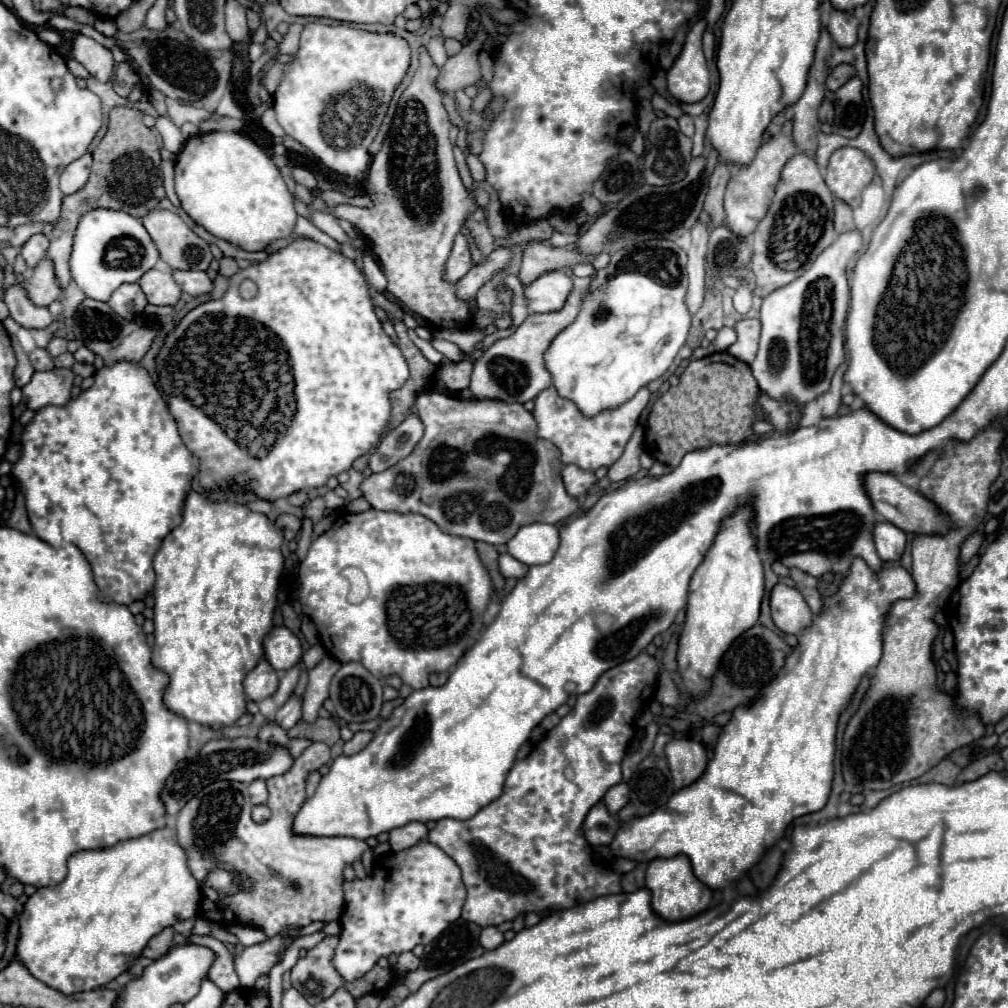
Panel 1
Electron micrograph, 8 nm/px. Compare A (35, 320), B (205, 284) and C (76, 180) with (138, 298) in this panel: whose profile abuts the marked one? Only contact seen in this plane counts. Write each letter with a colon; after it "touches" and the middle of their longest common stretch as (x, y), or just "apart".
A: apart
B: apart
C: apart

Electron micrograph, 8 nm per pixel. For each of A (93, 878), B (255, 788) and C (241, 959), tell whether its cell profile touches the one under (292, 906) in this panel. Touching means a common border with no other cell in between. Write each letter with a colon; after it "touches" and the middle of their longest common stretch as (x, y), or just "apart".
A: touches (186, 853)
B: touches (249, 796)
C: touches (284, 929)

